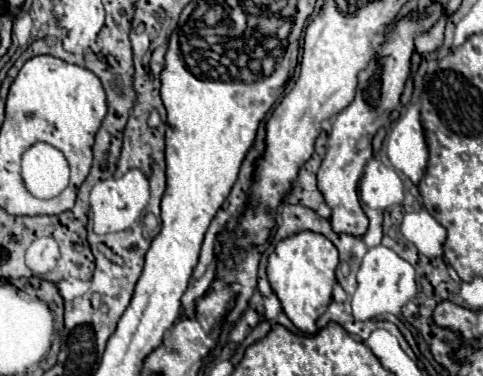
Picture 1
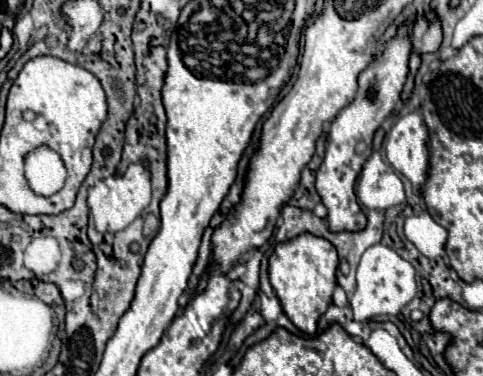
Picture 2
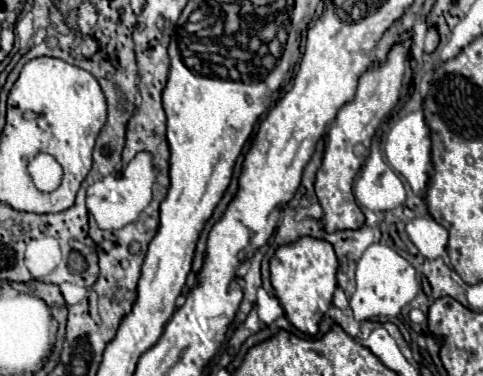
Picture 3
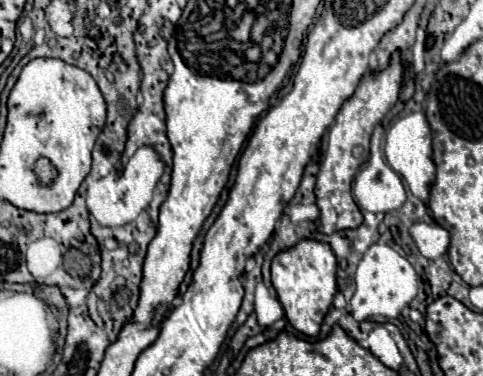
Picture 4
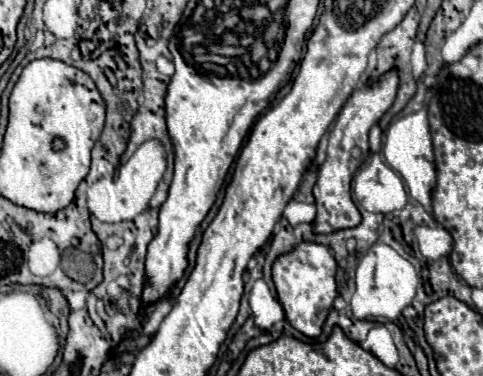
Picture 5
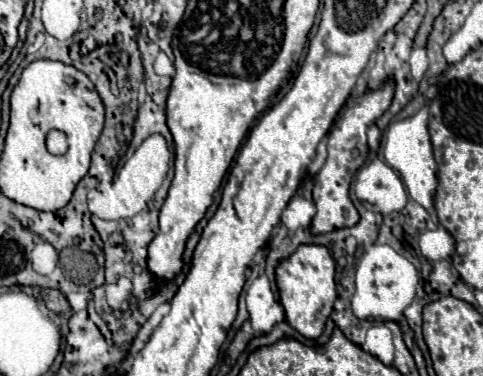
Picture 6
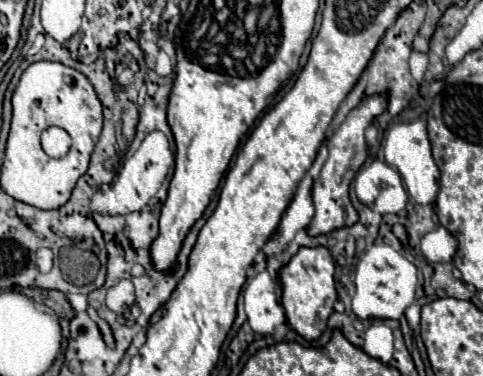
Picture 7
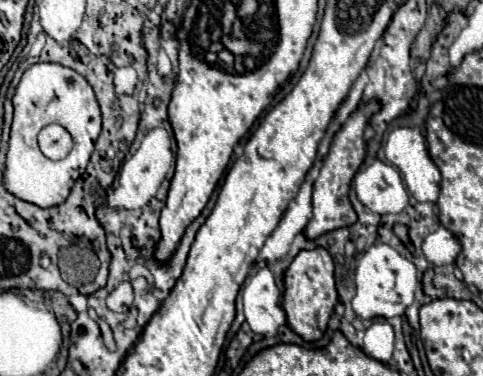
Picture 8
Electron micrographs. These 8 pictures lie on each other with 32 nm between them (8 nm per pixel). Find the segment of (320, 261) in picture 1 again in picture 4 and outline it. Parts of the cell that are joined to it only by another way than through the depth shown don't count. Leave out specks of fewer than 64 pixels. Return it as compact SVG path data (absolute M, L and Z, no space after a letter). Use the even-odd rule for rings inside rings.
M310 238L300 240L292 248L280 250L272 260L272 284L286 312L288 322L306 336L316 336L336 292L336 256L330 244Z

